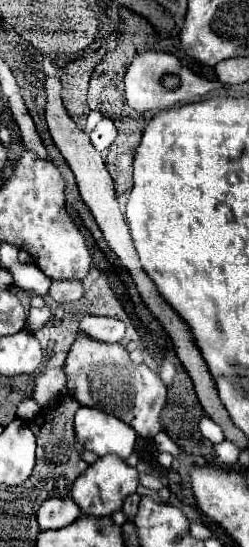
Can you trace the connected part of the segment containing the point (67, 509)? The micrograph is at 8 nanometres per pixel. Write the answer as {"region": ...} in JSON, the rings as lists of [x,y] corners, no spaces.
{"region":[[[49,498],[37,510],[37,522],[41,530],[65,528],[79,518],[81,510],[73,498]]]}

